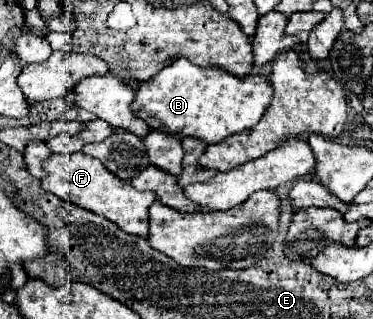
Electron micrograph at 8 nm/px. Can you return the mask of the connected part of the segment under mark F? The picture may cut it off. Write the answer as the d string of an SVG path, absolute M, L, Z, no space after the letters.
M54 153L46 163L46 179L42 179L42 187L78 207L94 211L108 221L116 223L122 231L148 237L148 209L154 203L154 193L150 191L136 191L128 181L120 181L114 177L98 159L88 157L84 153Z

